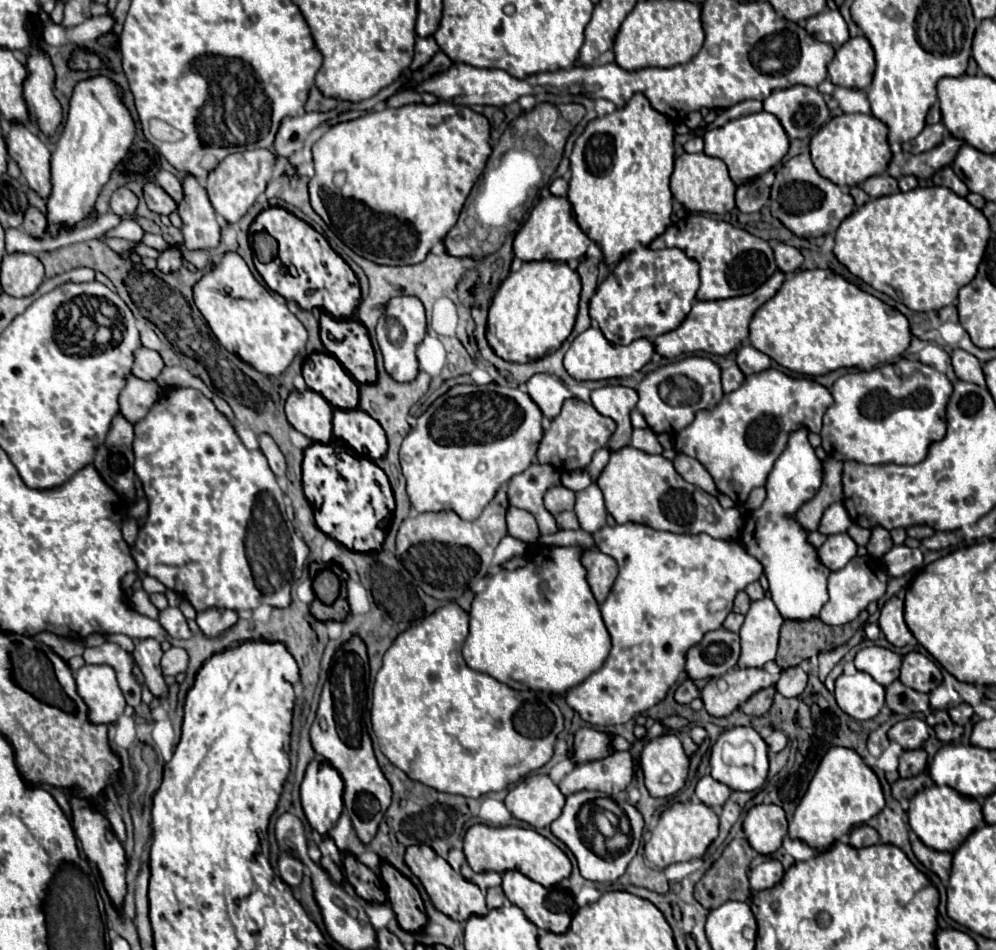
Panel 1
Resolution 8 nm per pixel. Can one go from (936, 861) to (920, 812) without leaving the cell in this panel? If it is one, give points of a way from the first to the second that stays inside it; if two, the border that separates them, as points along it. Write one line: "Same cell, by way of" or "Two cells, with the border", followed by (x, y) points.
Two cells, with the border (909, 829), (912, 829), (914, 834), (928, 848), (938, 852), (953, 854)

